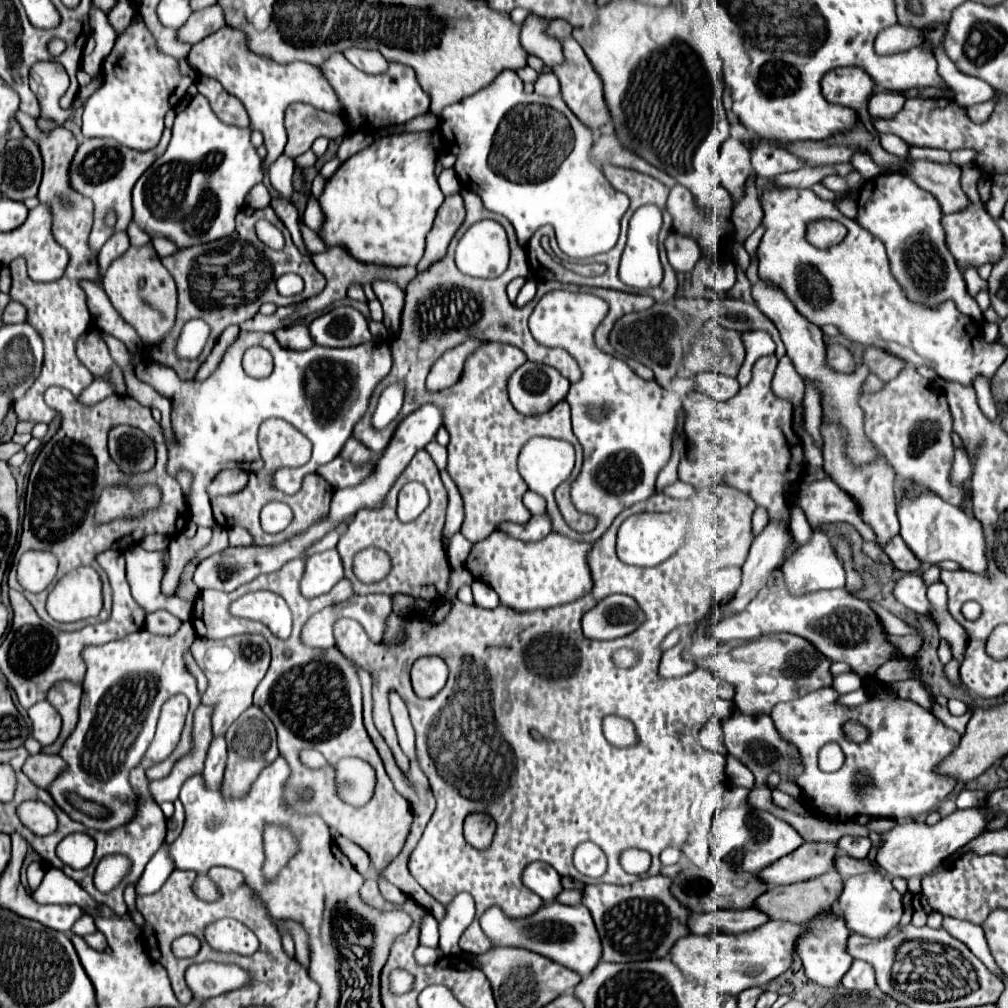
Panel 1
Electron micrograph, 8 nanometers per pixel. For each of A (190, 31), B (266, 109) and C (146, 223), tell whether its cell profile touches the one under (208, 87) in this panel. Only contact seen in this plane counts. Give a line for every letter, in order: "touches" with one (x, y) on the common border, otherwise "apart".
A: apart
B: touches (230, 94)
C: touches (217, 116)

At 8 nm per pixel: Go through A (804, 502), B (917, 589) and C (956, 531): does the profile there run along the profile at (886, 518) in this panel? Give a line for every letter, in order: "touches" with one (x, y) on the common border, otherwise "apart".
A: touches (857, 506)
B: apart
C: touches (895, 511)

